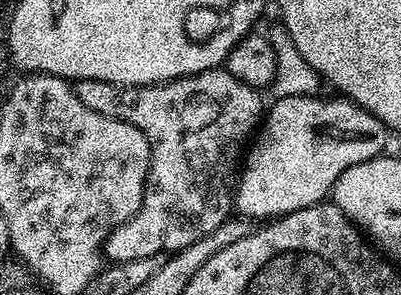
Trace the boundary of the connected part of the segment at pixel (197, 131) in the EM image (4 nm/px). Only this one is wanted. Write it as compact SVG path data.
M216 68L175 78L171 82L157 82L153 86L118 86L112 82L81 78L74 83L74 88L77 97L89 104L89 108L141 128L151 149L151 167L145 180L141 208L137 208L134 216L107 238L105 254L112 263L180 250L201 240L201 236L209 236L213 228L221 228L221 224L232 217L237 185L235 161L240 161L245 150L243 141L248 137L247 142L252 137L265 110L265 103L259 99L260 91L256 87L243 83L226 68Z

